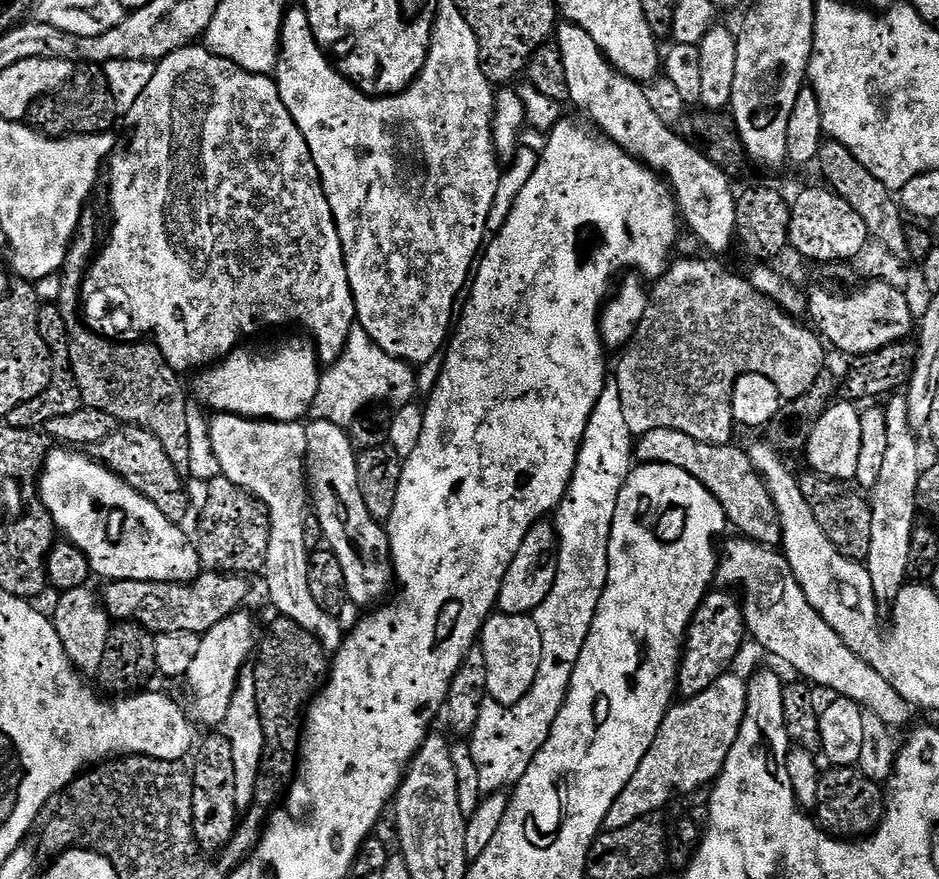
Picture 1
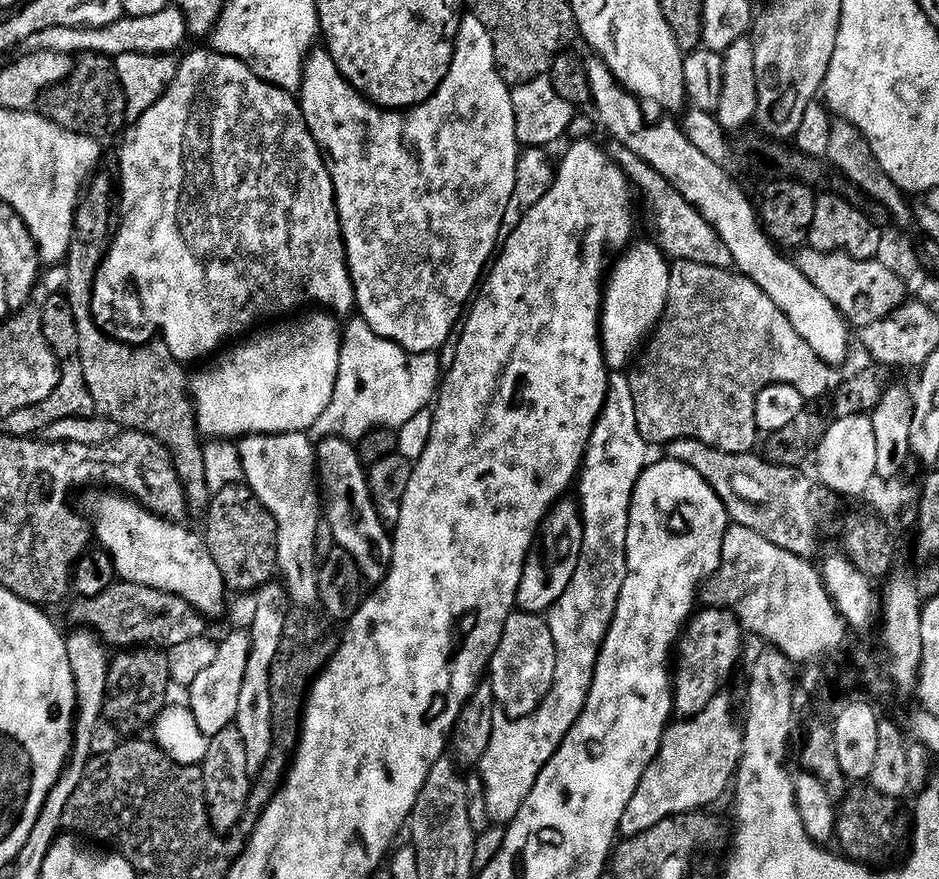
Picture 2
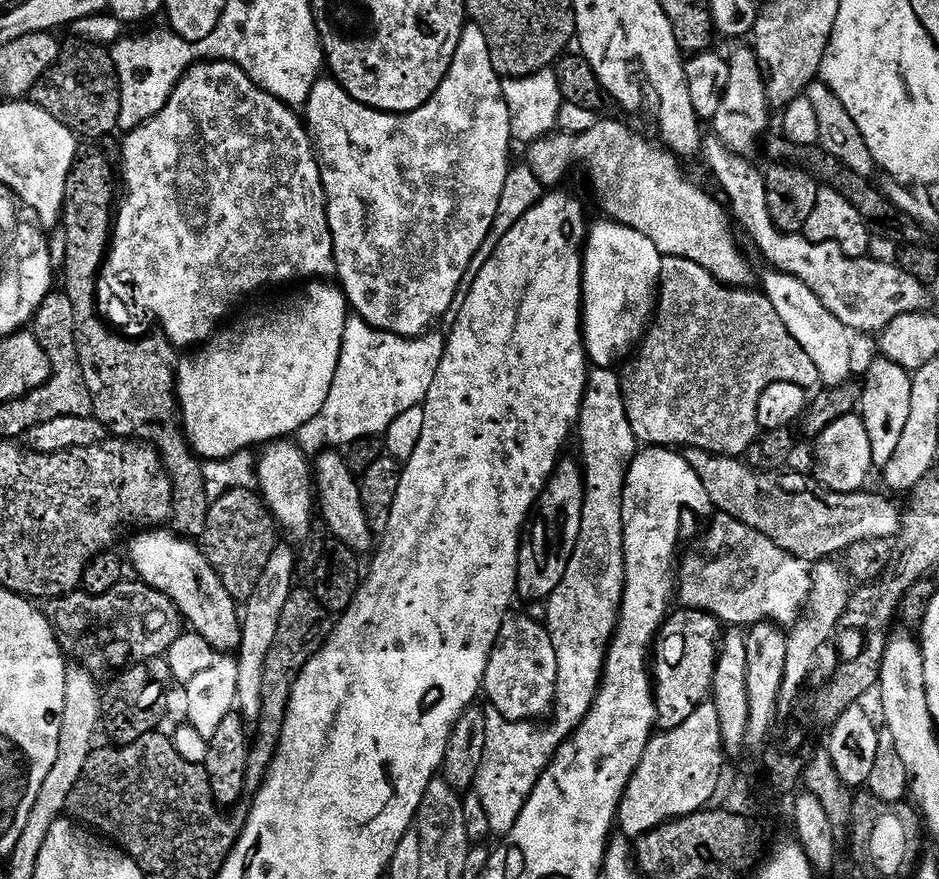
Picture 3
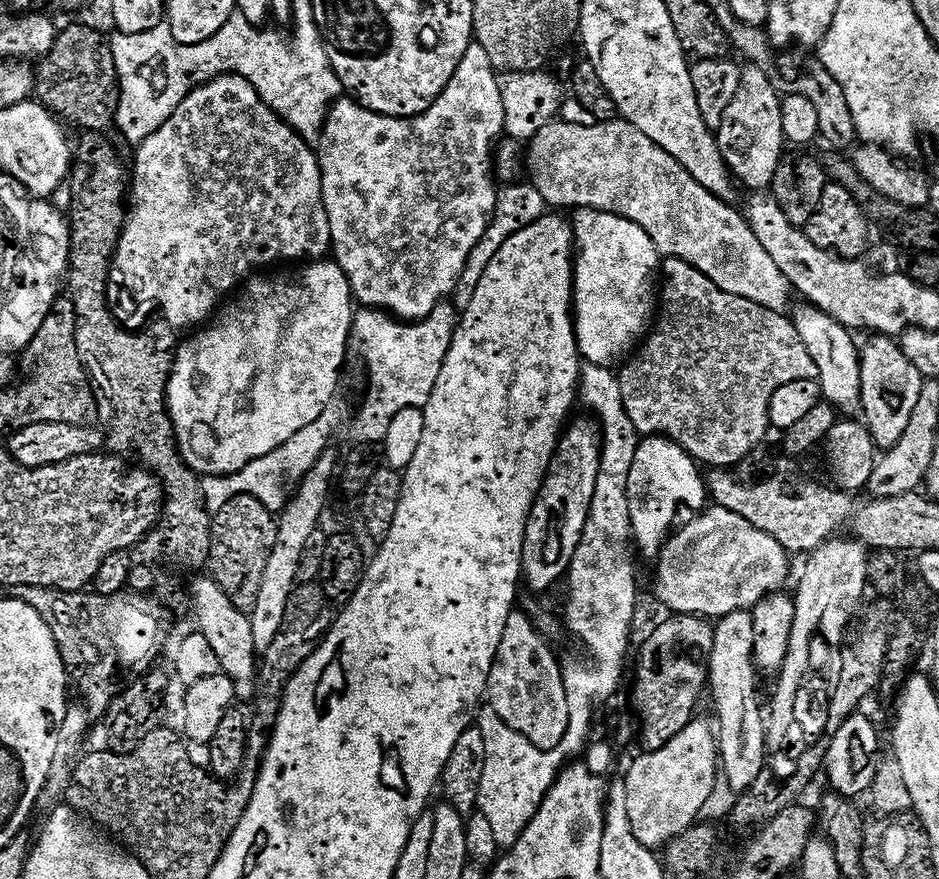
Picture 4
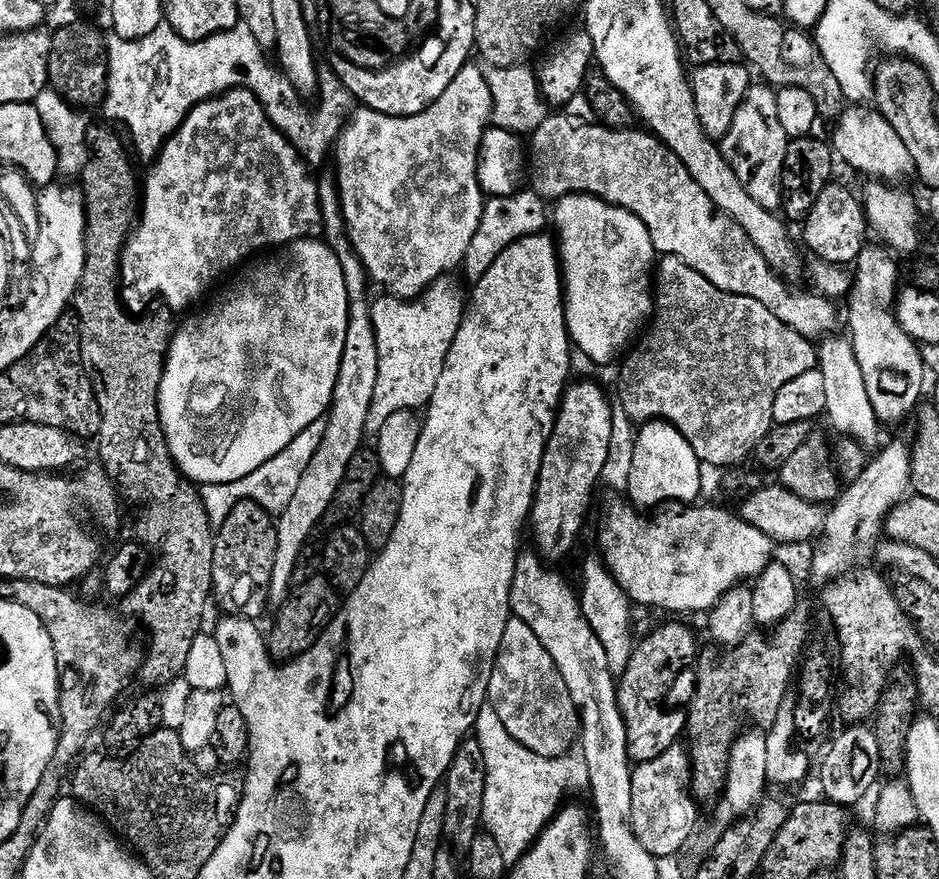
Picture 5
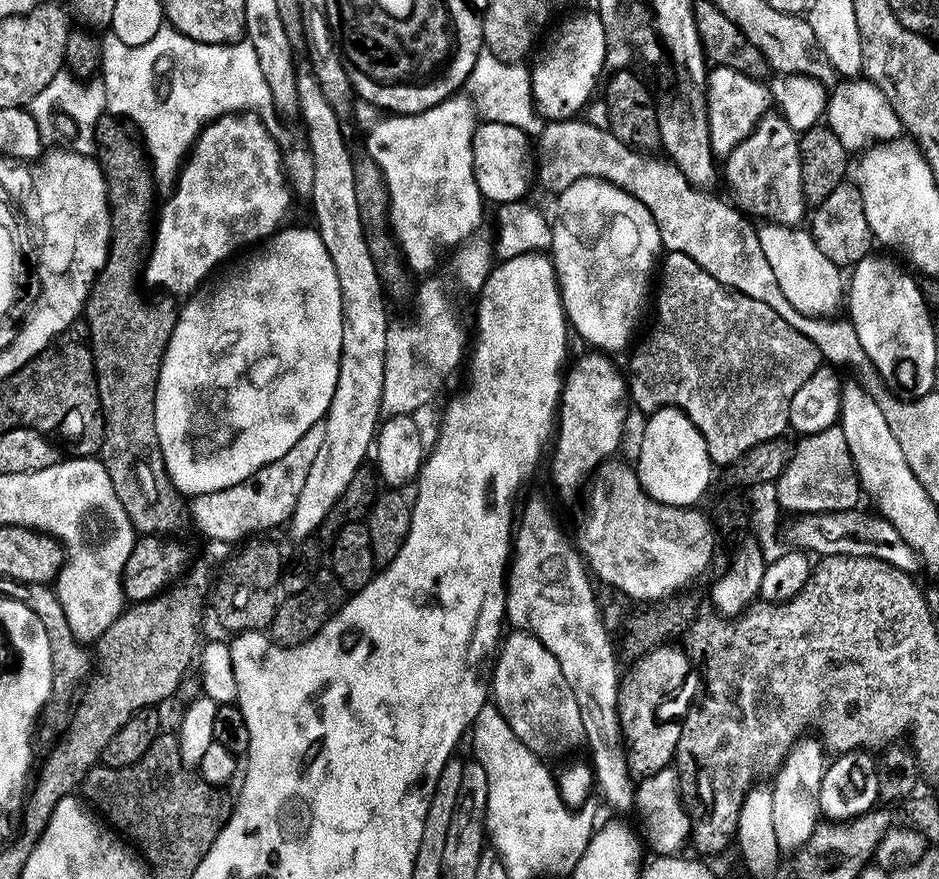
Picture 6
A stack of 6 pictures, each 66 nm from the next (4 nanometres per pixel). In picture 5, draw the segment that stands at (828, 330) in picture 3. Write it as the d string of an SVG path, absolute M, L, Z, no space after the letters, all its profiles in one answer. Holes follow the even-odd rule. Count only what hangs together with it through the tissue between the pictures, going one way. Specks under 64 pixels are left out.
M825 337L818 348L818 371L823 374L826 381L826 418L830 420L833 428L840 432L839 435L849 436L860 443L863 448L874 450L881 445L882 423L870 402L864 374L858 364L851 341L847 337L838 337Z

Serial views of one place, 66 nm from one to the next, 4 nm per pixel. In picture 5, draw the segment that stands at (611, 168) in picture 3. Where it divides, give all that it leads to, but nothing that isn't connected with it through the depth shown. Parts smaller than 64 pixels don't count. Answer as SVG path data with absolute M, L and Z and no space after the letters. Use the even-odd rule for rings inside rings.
M548 114L530 136L530 188L541 199L555 202L564 196L583 192L586 196L597 196L608 204L630 210L646 226L646 230L650 230L650 238L661 257L676 256L723 292L762 302L762 306L766 306L774 318L782 318L790 330L802 334L807 340L816 342L837 331L835 328L842 324L842 316L840 320L836 313L837 305L825 295L810 296L806 292L795 292L788 288L789 281L768 265L746 230L742 230L737 220L731 220L725 212L714 206L706 190L694 182L690 170L686 170L684 163L651 132L606 128L599 122L575 124L570 117L560 115L564 114Z

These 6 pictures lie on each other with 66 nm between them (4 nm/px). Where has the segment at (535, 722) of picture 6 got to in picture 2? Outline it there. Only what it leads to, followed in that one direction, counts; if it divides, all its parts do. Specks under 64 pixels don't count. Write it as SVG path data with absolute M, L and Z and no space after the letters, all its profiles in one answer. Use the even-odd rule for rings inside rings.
M513 611L490 653L491 668L490 687L495 703L510 717L528 716L548 696L554 680L556 647L549 621L540 614Z

